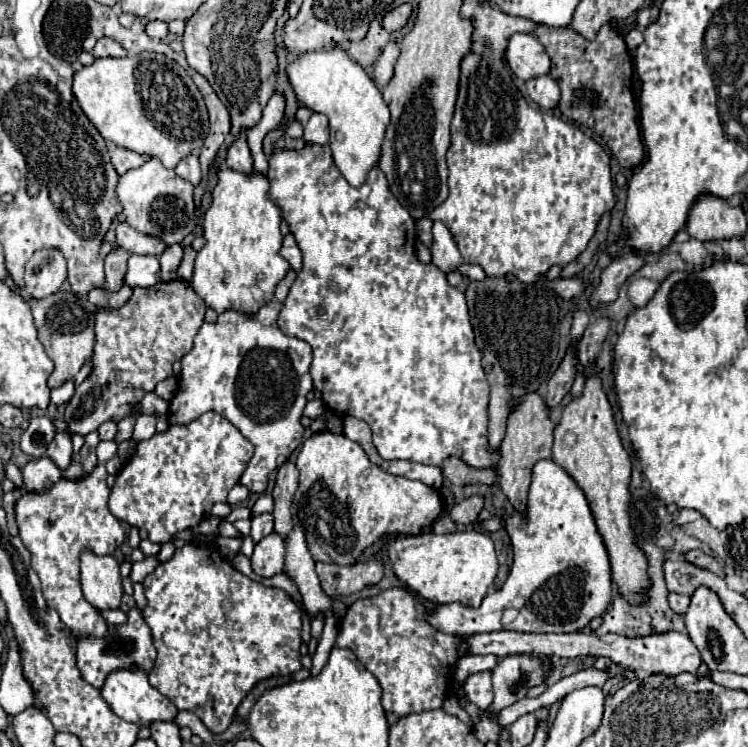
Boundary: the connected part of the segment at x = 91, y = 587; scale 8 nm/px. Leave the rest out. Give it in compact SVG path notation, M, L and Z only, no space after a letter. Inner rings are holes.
M84 551L82 557L82 591L84 597L96 607L96 609L118 609L120 599L124 595L122 591L122 577L120 577L120 565L112 555L92 555L90 551Z

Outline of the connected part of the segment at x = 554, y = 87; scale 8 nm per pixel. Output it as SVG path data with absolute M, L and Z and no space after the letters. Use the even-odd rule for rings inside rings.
M550 75L534 77L526 81L528 95L530 99L540 107L540 109L554 109L560 101L560 87Z

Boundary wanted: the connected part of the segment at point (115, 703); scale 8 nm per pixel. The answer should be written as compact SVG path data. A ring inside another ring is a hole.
M118 669L108 673L100 693L116 715L136 725L150 725L152 721L172 721L178 713L176 705L148 683L148 673L142 669Z

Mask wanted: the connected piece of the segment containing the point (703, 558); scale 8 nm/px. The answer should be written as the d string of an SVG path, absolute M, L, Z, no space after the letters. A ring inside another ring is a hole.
M698 549L688 551L688 553L684 555L684 559L690 561L690 563L696 563L698 567L704 567L704 569L708 569L708 571L712 571L712 573L724 577L724 569L722 569L722 565L720 565L712 555L706 555L704 551L698 551Z

